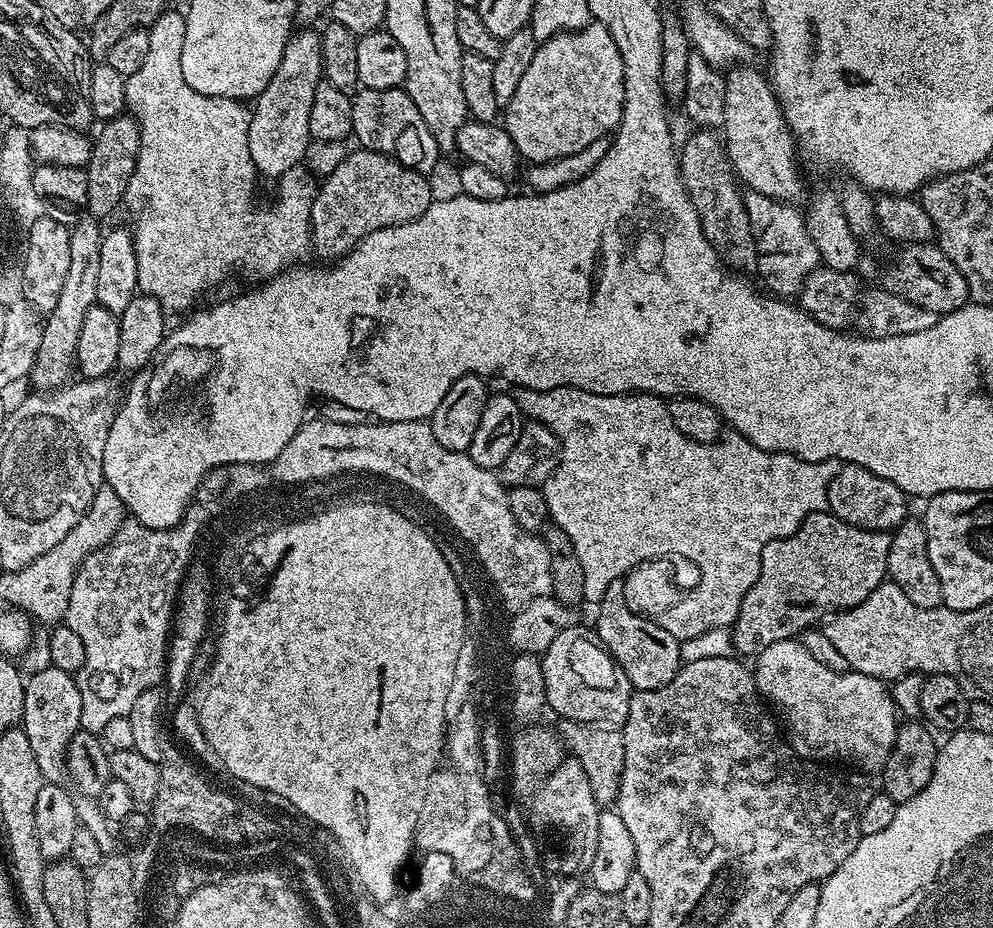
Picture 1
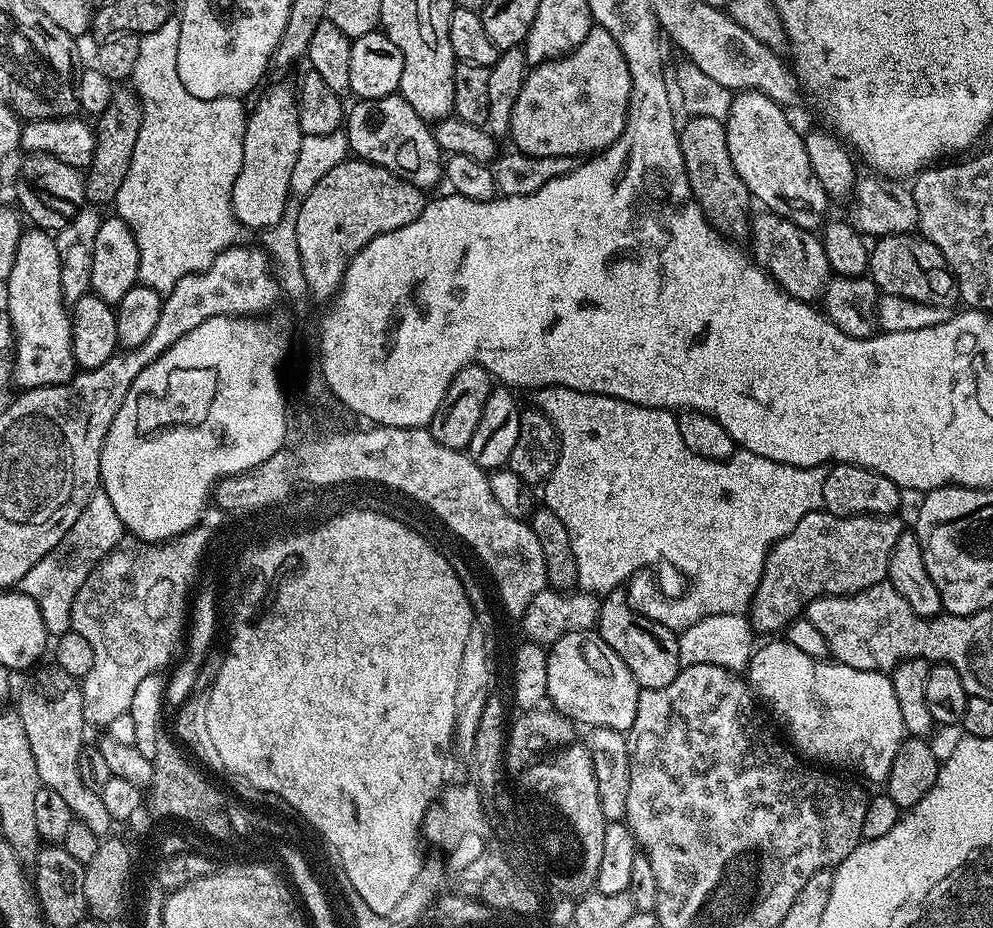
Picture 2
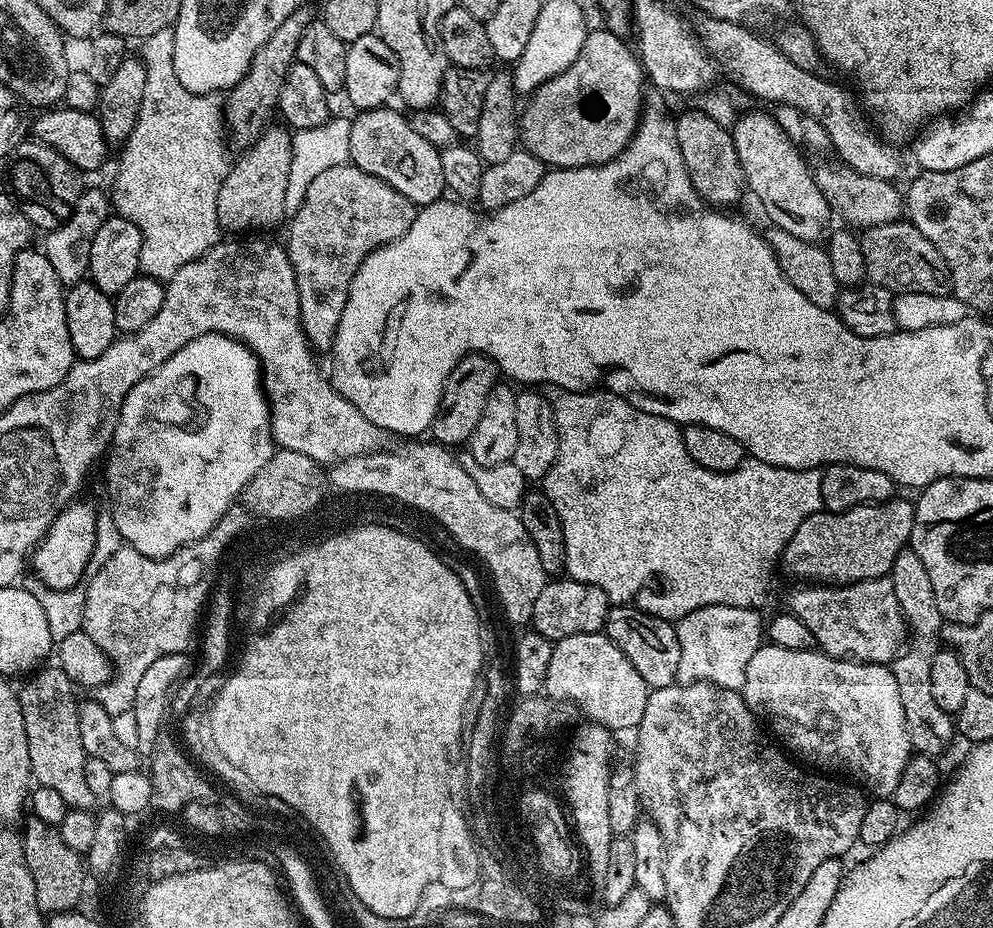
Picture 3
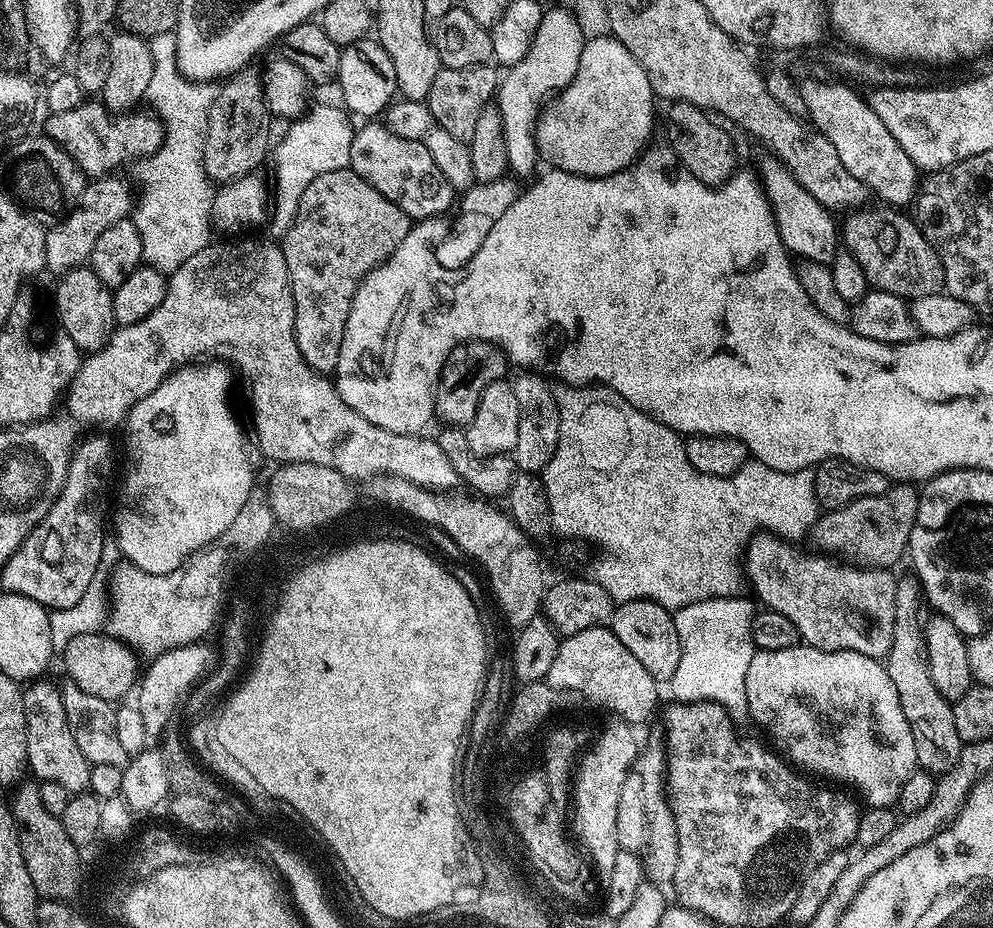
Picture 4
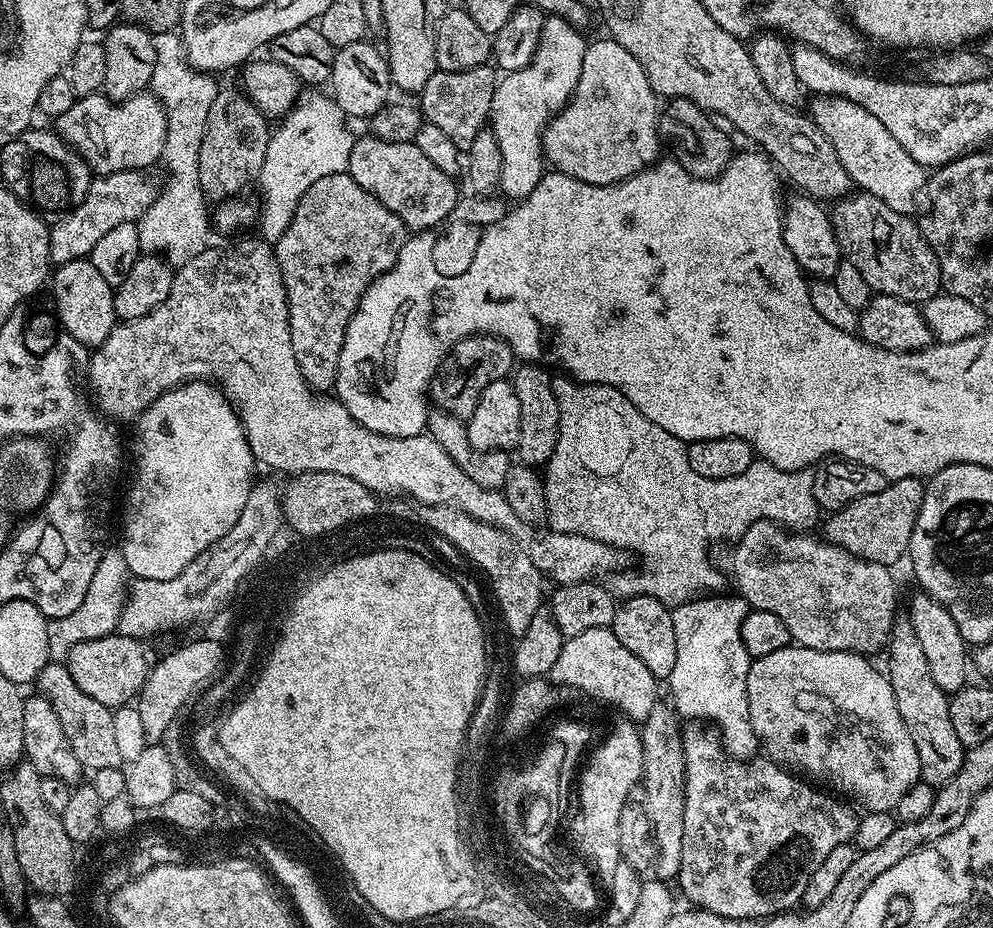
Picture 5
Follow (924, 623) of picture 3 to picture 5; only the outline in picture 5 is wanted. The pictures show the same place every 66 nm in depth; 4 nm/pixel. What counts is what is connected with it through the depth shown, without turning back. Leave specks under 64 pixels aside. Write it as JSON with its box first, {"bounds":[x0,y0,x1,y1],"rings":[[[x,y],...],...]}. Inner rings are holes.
{"bounds":[886,615,966,786],"rings":[[[897,615],[892,624],[892,635],[888,637],[887,652],[886,675],[898,702],[898,714],[902,714],[902,722],[906,722],[910,738],[914,738],[914,750],[918,750],[920,780],[933,786],[945,784],[958,774],[966,749],[962,742],[958,742],[958,734],[950,722],[949,693],[934,682],[926,654],[922,651],[922,642],[918,642],[918,634],[914,634],[908,615]]]}

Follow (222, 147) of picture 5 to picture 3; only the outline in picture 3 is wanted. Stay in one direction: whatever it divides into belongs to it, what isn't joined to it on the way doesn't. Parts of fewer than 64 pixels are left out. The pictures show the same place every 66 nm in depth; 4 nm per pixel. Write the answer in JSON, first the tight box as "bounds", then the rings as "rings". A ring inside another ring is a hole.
{"bounds":[224,6,314,149],"rings":[[[305,6],[294,10],[294,14],[290,14],[290,18],[286,18],[286,22],[282,22],[282,26],[278,26],[278,30],[270,34],[270,38],[266,38],[266,42],[252,59],[246,74],[227,93],[224,101],[224,122],[231,143],[236,143],[240,147],[238,149],[249,149],[269,127],[268,119],[271,118],[272,112],[274,116],[280,103],[282,82],[286,82],[290,66],[297,63],[296,51],[306,30],[312,25],[314,13],[310,8]]]}

